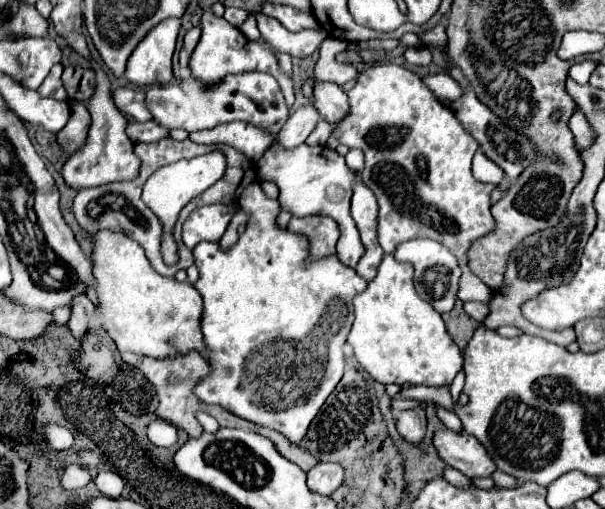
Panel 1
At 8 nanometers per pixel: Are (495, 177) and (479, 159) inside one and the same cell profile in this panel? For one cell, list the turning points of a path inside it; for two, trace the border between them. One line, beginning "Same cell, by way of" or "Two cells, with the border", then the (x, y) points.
Same cell, by way of (487, 168)

